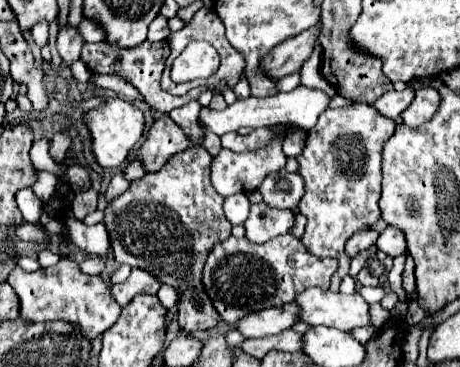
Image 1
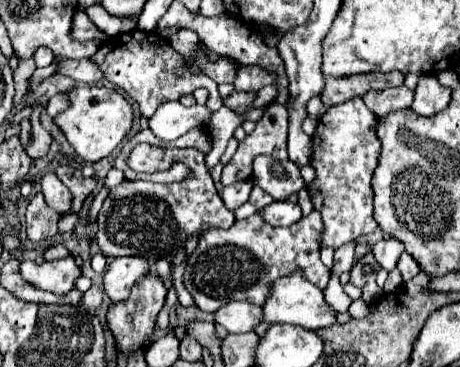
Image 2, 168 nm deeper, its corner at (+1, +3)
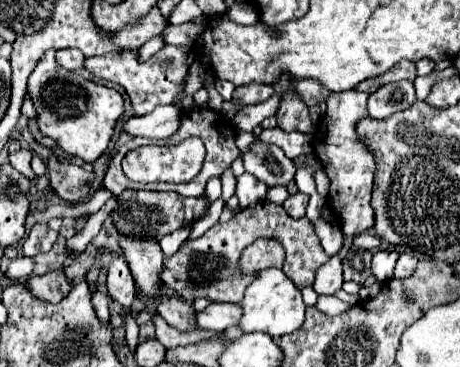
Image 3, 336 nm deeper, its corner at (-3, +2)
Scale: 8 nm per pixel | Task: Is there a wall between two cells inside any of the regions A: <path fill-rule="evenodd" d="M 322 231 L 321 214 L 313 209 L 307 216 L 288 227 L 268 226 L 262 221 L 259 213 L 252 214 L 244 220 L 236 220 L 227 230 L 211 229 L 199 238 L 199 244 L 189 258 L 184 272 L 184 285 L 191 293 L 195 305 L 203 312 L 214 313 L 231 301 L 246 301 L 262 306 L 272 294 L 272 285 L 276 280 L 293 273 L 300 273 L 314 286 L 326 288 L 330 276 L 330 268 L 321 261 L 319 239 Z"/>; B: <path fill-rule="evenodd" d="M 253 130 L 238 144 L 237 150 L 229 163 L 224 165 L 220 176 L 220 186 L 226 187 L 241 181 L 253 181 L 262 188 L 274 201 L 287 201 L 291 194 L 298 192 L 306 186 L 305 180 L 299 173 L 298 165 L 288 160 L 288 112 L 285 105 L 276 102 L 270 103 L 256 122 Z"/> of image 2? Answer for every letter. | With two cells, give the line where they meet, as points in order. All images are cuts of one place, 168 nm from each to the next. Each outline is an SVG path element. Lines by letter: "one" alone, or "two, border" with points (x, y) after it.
A: one
B: two, border (287, 159), (277, 159), (265, 154), (260, 155), (252, 163), (252, 180)

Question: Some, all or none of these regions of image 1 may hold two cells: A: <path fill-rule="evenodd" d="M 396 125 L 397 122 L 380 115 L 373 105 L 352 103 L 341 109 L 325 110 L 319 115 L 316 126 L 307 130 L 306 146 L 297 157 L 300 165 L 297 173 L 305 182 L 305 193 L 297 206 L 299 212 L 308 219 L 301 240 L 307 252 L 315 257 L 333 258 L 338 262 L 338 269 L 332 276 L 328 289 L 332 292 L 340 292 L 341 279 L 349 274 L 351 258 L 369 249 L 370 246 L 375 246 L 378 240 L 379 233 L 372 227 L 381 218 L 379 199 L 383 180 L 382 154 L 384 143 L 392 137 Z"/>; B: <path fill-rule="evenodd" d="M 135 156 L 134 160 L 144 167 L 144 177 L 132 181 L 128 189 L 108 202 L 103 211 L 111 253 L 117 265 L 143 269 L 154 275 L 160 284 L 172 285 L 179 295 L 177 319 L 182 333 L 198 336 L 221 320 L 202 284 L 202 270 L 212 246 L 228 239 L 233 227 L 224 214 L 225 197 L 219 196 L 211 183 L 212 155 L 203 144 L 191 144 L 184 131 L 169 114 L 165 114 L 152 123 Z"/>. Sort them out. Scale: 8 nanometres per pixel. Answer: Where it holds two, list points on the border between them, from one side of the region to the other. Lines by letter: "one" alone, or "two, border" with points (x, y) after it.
A: two, border (371, 228), (358, 230), (344, 244), (344, 251), (351, 257)
B: two, border (191, 145), (178, 152), (161, 168), (145, 173)

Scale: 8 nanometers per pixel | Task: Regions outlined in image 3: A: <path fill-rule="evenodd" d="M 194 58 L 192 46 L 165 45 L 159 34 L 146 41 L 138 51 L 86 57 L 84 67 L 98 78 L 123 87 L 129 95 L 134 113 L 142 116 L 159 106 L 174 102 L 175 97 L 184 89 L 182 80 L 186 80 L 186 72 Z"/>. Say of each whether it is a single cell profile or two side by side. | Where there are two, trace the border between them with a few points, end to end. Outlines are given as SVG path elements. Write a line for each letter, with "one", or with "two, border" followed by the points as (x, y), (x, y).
A: two, border (164, 46), (147, 60), (143, 61), (137, 57), (138, 51)

